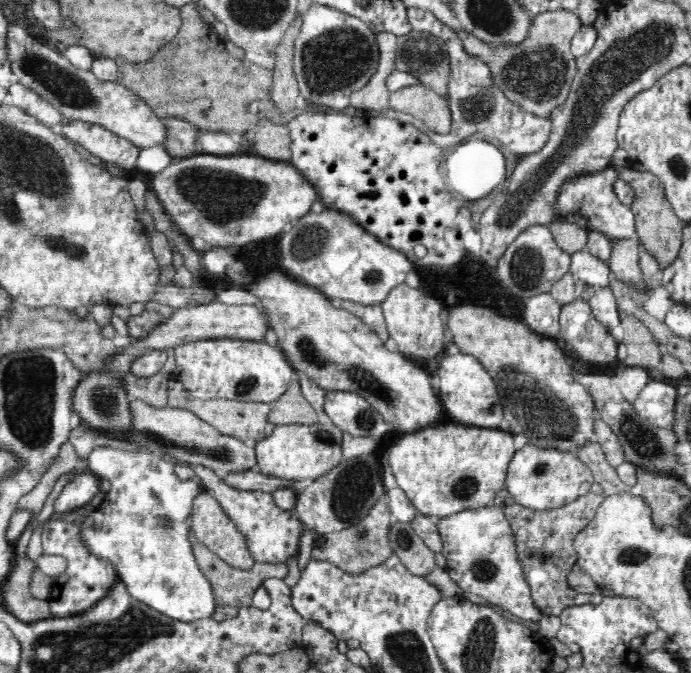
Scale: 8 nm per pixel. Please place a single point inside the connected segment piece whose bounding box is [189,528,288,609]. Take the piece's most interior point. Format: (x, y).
(234, 587)

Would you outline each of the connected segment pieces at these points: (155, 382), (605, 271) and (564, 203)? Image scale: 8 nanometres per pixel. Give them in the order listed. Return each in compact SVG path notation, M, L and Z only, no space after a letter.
M161 371L143 379L138 379L132 373L123 376L126 394L131 398L142 399L158 409L169 405L167 401L169 381L170 378Z
M585 248L571 256L569 271L580 280L590 282L592 286L608 286L611 270L607 263L593 256Z
M612 163L601 171L590 174L578 174L573 179L566 179L558 189L558 198L554 205L554 221L577 225L587 231L602 232L610 240L635 238L634 212L630 205L623 204L615 194L614 186L619 179L618 167Z

